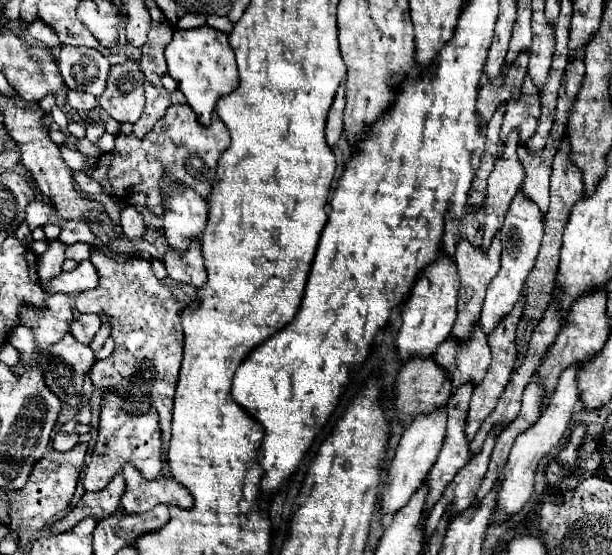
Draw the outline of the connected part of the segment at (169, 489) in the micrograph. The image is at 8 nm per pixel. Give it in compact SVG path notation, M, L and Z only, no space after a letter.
M125 464L121 474L127 484L125 494L121 498L121 510L125 514L141 514L157 504L193 508L193 498L175 480L157 478L153 482L147 482L131 464Z

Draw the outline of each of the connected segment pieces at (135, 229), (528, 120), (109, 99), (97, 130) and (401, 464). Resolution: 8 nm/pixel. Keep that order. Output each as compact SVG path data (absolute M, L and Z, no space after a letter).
M125 206L125 208L121 210L119 224L121 224L125 236L131 238L131 240L141 240L141 238L145 236L145 232L147 232L147 226L143 224L141 214L139 214L133 206Z
M525 76L523 88L521 88L521 98L513 100L505 106L505 118L503 118L503 128L501 128L501 144L505 144L509 132L513 132L513 130L519 132L519 144L525 144L531 138L533 130L537 128L539 112L541 112L539 94L533 86L533 80L529 80L529 76Z
M129 60L125 64L111 66L109 78L107 78L107 88L99 98L99 106L115 120L119 122L135 122L141 118L141 112L145 108L145 96L143 96L143 84L145 76L141 76L141 68L137 62Z
M85 124L85 136L91 140L91 142L97 142L101 136L105 134L105 126L103 124Z
M437 408L433 414L417 416L405 428L403 438L401 438L401 442L395 450L395 456L389 464L389 472L387 472L383 490L381 490L381 502L379 504L381 504L381 514L383 516L399 512L409 502L413 492L417 492L421 488L421 484L425 482L427 472L435 464L437 454L441 450L441 444L443 444L443 438L445 438L445 422L447 422L445 408Z

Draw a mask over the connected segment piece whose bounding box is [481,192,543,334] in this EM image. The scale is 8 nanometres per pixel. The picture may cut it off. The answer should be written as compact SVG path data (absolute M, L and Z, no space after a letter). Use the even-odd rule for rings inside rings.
M517 192L517 196L511 202L511 208L505 216L505 224L501 228L501 246L503 246L501 270L493 278L493 282L489 284L487 298L485 298L485 304L481 310L481 328L485 328L485 334L493 332L493 328L501 322L501 318L505 318L511 312L511 308L515 306L515 302L523 294L525 280L527 280L529 272L533 270L533 264L535 264L537 254L539 254L541 238L543 238L543 214L541 214L541 210L537 208L535 202L527 200L521 192Z

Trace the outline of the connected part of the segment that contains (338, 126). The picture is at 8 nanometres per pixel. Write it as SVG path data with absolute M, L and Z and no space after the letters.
M341 86L337 90L337 96L335 96L333 106L329 110L329 116L327 116L325 134L327 134L329 146L335 146L337 140L343 136L343 108L345 108L345 86Z

